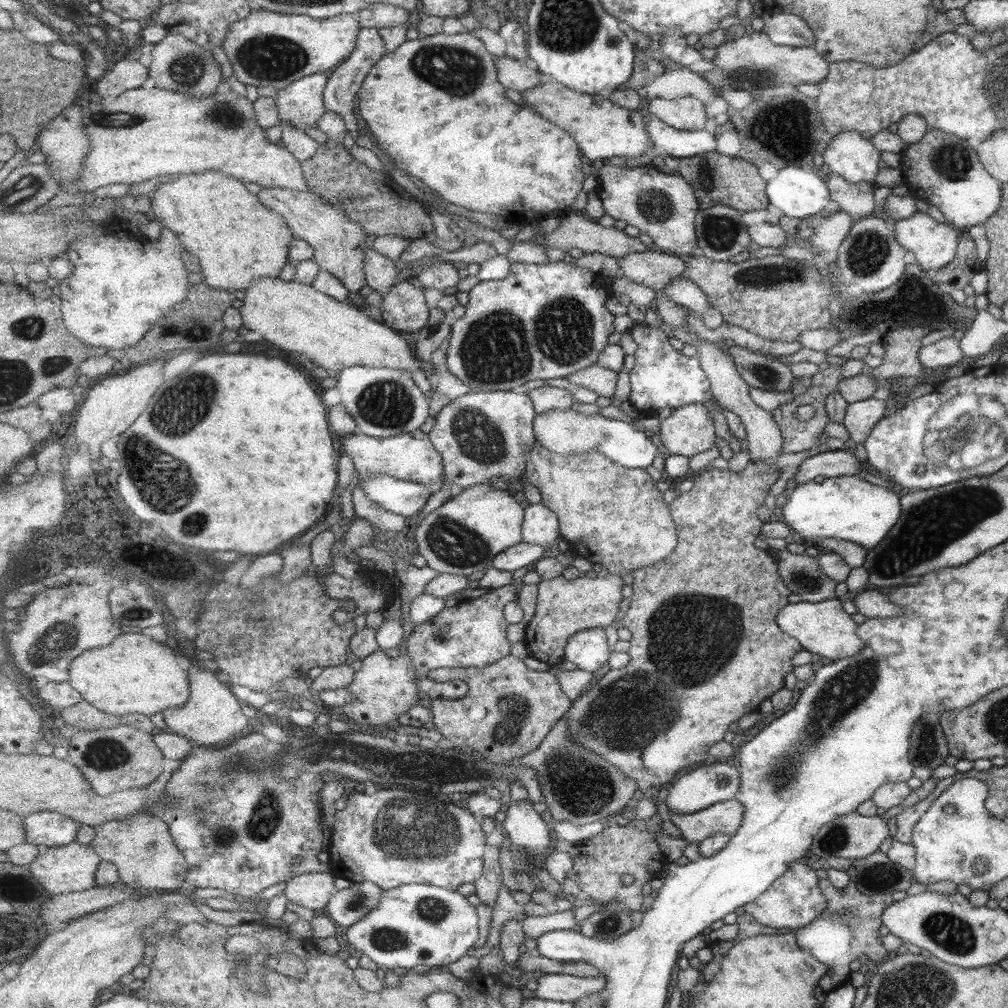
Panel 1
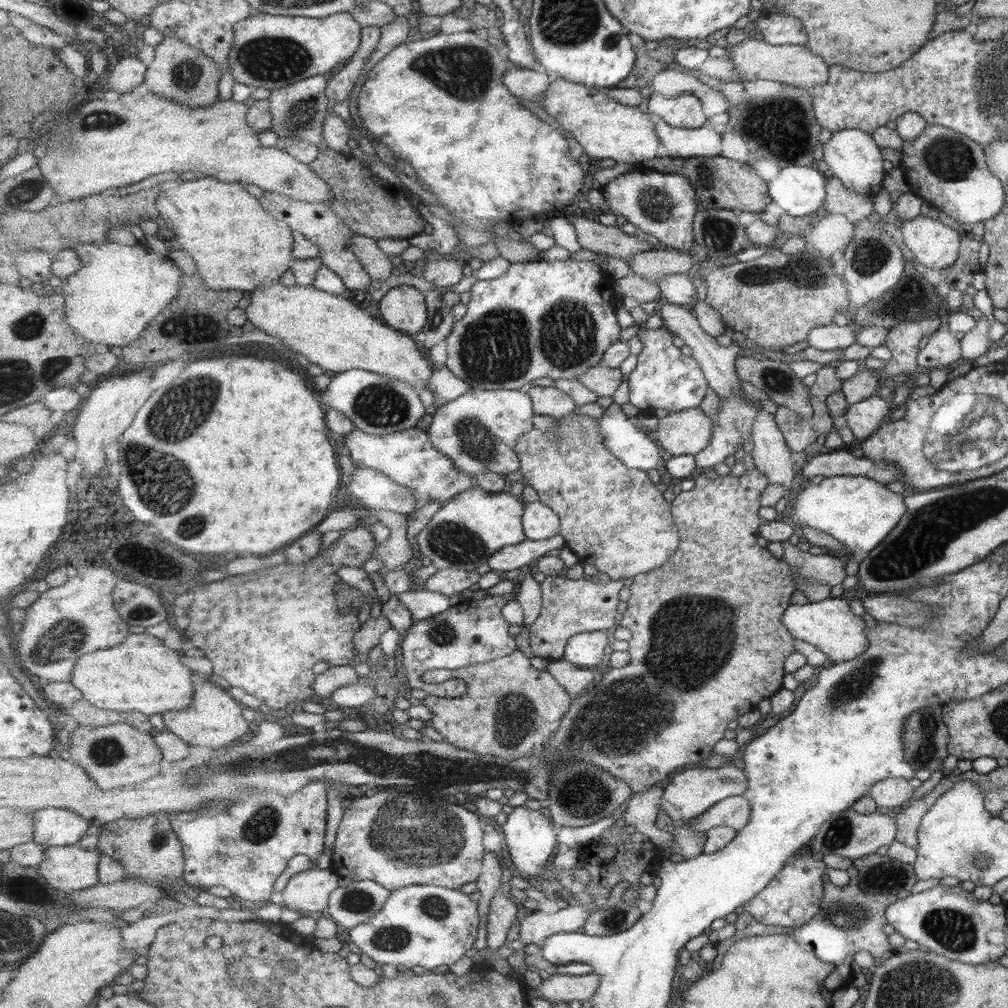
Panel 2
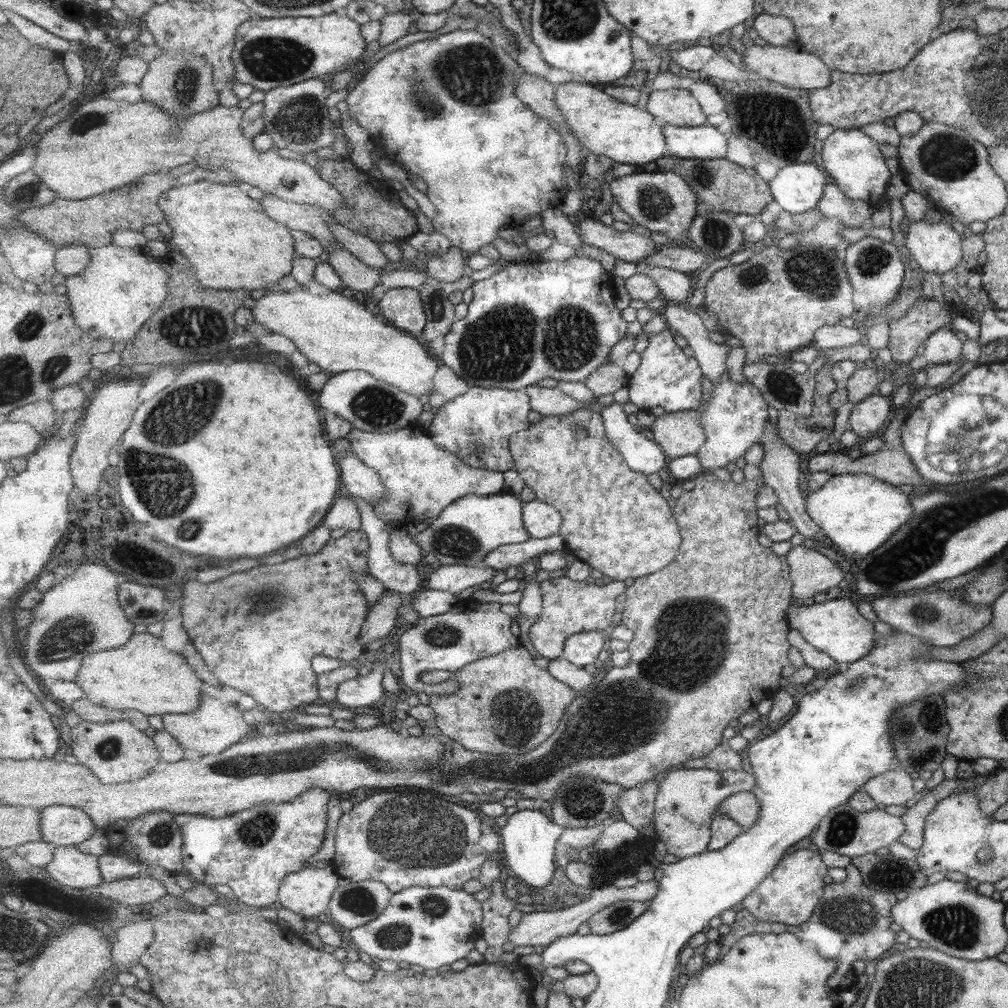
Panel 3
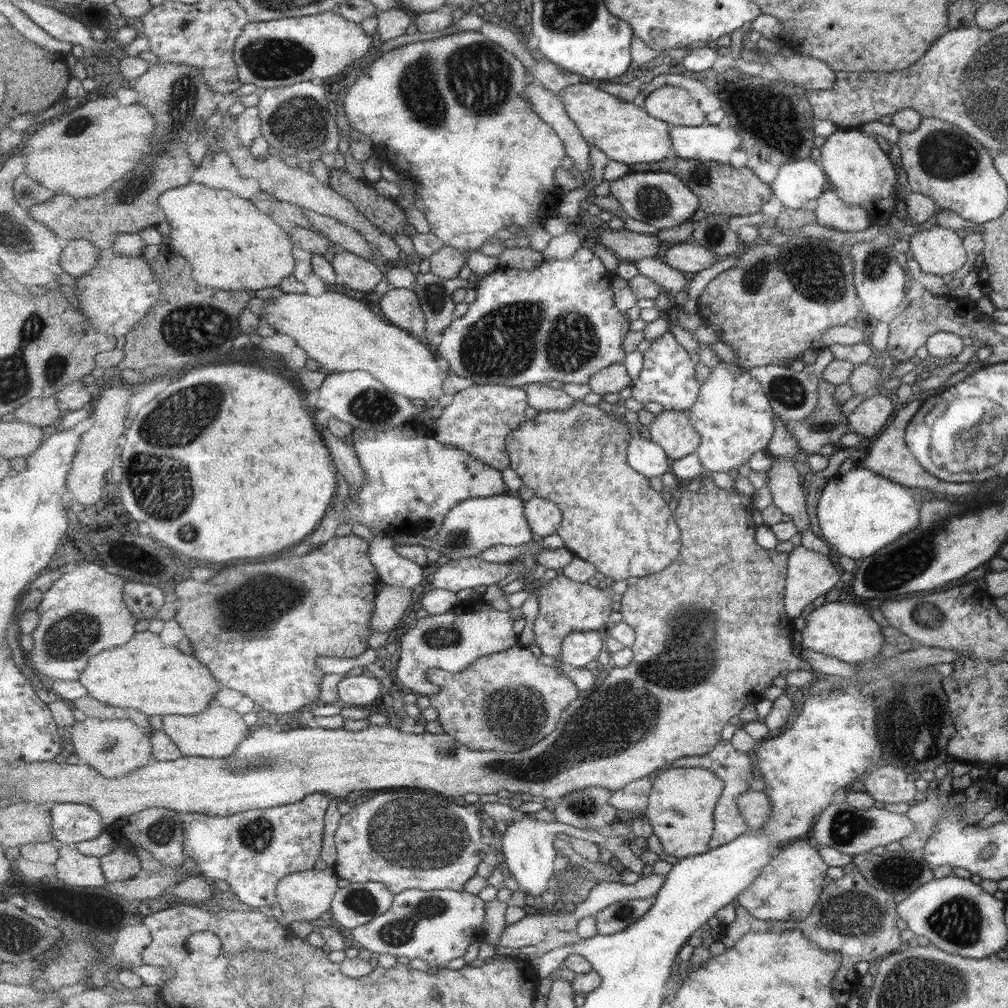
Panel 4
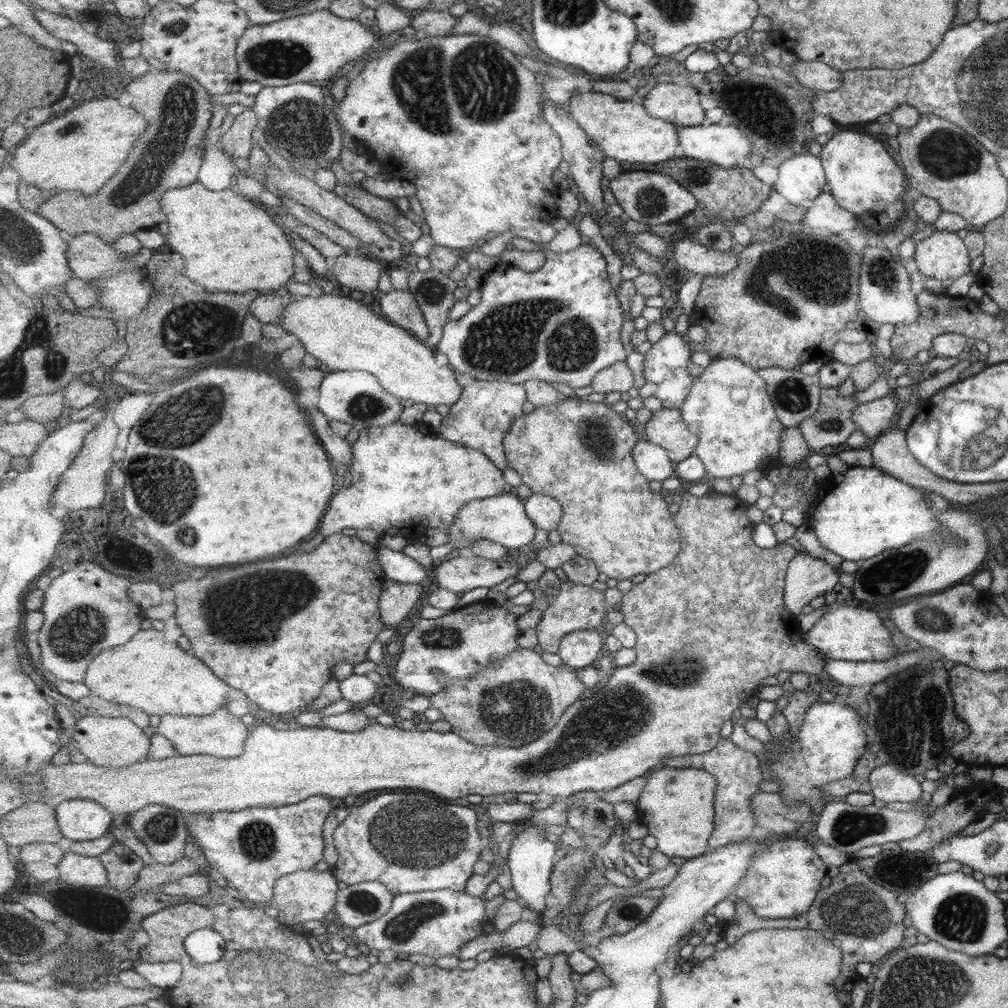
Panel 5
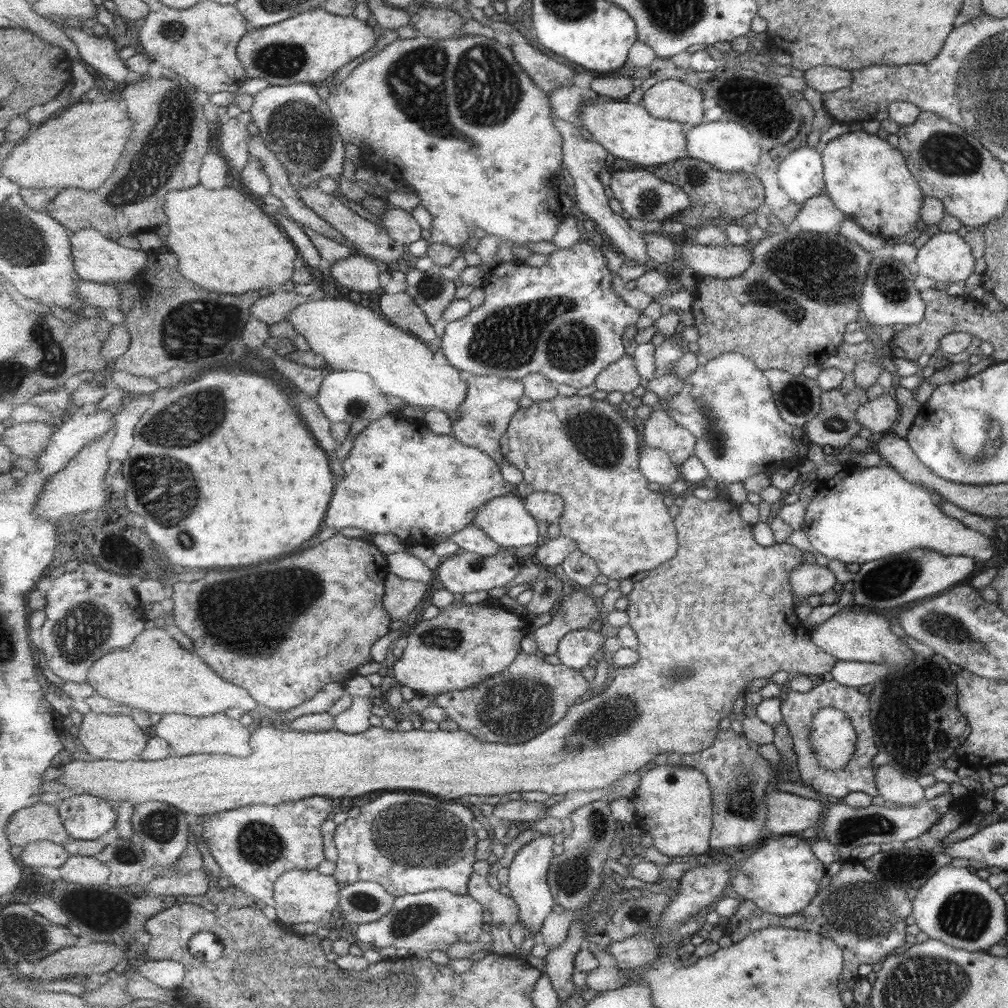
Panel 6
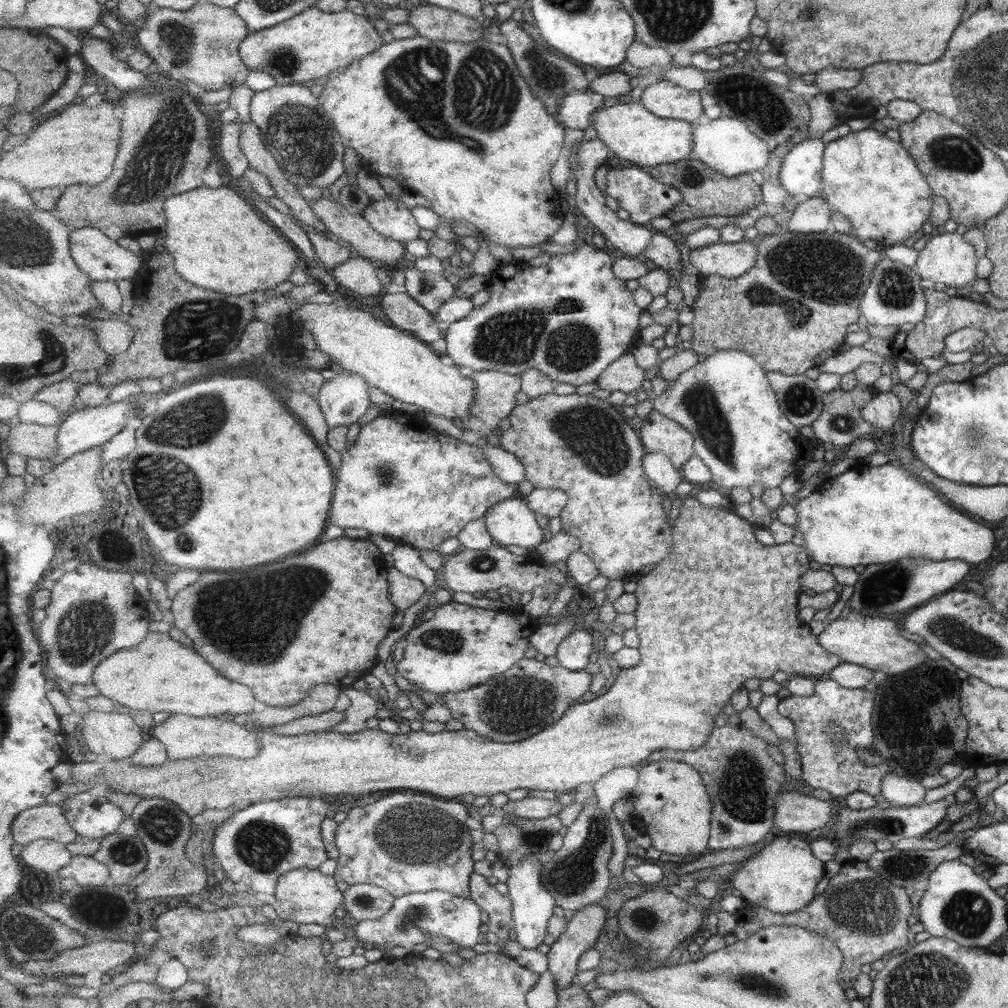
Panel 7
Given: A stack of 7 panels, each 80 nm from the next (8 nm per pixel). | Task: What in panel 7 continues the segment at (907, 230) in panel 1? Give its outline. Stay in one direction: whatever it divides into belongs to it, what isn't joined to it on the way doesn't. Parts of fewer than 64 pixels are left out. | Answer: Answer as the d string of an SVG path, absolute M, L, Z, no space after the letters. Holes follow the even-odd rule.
M957 233L938 234L929 238L923 249L919 251L914 269L921 279L931 280L934 283L941 282L946 287L952 286L953 288L973 284L973 291L985 294L989 290L989 283L985 278L977 279L975 275L976 260L977 254L974 245L964 241L961 235Z

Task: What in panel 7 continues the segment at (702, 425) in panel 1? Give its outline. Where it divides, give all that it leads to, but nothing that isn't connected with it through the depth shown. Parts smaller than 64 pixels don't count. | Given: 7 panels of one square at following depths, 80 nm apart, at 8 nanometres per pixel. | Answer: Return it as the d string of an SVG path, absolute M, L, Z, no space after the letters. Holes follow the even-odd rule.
M654 408L644 420L640 435L648 452L664 452L680 471L696 454L695 439L690 429Z

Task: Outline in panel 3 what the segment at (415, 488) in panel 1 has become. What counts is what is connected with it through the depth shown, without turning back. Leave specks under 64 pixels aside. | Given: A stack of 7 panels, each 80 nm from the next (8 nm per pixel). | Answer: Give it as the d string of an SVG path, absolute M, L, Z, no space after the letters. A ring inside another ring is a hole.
M350 451L339 452L342 485L351 496L365 499L370 505L380 504L387 493L386 482L380 474L367 466Z

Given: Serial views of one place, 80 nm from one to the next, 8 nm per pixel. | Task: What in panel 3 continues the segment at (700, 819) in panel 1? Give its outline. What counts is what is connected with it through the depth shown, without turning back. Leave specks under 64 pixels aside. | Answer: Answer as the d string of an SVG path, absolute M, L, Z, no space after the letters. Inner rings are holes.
M751 791L731 795L723 802L718 814L731 817L737 824L741 824L745 831L749 830L758 818L759 805L757 805L757 798L751 794Z

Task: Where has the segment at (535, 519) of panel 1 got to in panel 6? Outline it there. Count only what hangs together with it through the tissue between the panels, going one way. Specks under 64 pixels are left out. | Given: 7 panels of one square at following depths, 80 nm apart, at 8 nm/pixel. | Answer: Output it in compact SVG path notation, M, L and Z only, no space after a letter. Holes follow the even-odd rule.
M533 491L525 498L525 501L531 516L539 522L547 522L550 527L555 522L560 522L566 507L563 497L552 492Z

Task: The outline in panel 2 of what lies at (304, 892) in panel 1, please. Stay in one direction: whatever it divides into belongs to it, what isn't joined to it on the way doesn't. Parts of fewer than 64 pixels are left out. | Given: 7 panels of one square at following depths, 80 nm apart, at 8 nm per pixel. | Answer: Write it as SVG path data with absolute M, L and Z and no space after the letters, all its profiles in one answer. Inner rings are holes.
M333 868L307 869L291 877L278 898L287 908L298 912L326 913L331 893L339 887L339 878Z

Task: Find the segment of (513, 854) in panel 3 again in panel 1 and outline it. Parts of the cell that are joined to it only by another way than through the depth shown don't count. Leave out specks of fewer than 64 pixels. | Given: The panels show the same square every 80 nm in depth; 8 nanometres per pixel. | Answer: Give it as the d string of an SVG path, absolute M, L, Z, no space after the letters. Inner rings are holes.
M529 799L511 801L506 814L503 827L511 842L525 854L524 858L531 861L536 855L546 854L551 844L551 832L533 803Z

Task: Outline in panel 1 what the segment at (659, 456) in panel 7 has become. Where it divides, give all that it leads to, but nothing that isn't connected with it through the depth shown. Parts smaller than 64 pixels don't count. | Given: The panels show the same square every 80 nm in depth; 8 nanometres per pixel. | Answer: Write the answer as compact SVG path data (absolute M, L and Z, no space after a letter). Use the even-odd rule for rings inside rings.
M550 410L538 414L534 420L536 440L547 450L557 454L581 454L600 450L617 464L629 469L647 469L654 464L657 453L662 449L656 437L641 429L638 424L605 418L599 413L581 414L575 410Z

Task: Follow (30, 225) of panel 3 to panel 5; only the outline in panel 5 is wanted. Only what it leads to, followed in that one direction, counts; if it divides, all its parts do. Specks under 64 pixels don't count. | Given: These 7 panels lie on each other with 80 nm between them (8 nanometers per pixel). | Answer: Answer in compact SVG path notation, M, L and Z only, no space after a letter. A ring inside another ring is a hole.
M164 68L158 73L145 73L125 87L125 91L133 96L131 106L142 112L149 120L147 134L135 143L123 172L119 172L111 182L107 182L97 195L83 195L78 191L61 191L54 195L37 213L46 216L55 227L65 233L67 237L77 237L85 232L97 234L106 243L113 244L116 239L126 234L135 234L137 230L157 228L159 224L167 223L167 214L163 211L162 200L171 188L181 188L197 182L205 148L201 150L201 142L205 132L209 130L209 122L213 118L213 111L217 105L209 98L210 92L191 75L180 70Z

